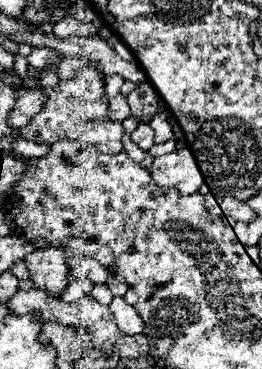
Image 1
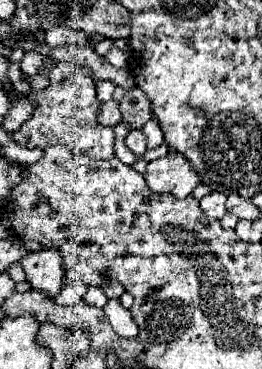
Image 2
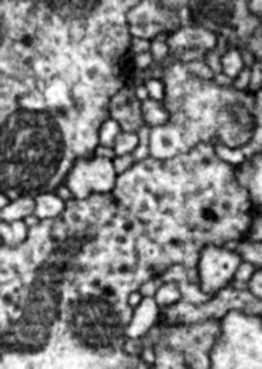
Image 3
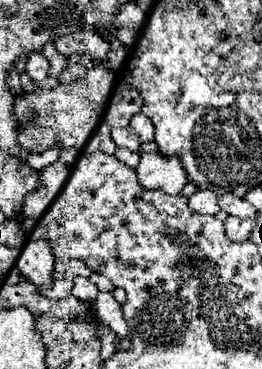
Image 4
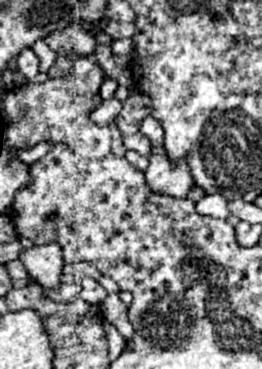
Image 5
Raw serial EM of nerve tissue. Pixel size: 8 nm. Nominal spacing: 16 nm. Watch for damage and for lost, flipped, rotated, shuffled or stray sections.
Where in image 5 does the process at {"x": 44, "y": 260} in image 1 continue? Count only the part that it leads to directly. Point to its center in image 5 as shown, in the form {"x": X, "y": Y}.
{"x": 44, "y": 264}

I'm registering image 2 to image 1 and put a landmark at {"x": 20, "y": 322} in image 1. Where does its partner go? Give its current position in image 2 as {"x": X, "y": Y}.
{"x": 16, "y": 325}

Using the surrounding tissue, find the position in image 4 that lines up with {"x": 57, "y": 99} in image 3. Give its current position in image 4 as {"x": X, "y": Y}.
{"x": 195, "y": 95}

